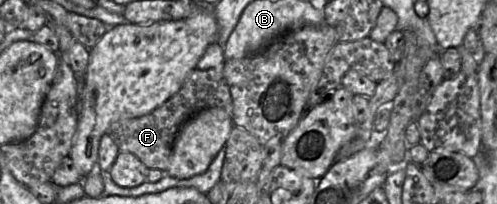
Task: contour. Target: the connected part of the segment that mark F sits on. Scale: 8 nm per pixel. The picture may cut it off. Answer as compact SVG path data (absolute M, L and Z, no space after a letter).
M223 66L208 70L194 69L179 91L161 106L144 116L123 118L114 122L107 134L113 139L120 152L133 154L148 169L166 172L180 129L193 115L208 108L221 108L232 117L233 102L223 74Z

